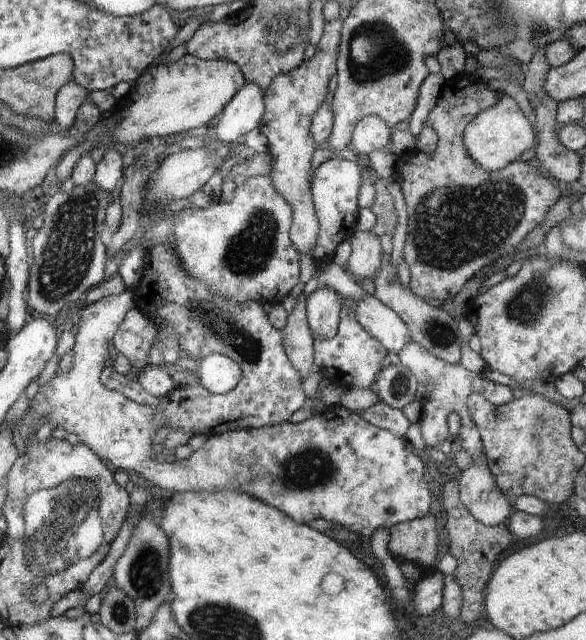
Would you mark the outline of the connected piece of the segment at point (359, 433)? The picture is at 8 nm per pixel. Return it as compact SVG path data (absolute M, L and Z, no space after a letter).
M126 289L123 293L119 295L110 295L104 298L101 298L99 301L87 306L84 309L83 315L81 315L79 325L79 333L76 334L76 341L74 344L73 353L73 365L71 365L71 371L69 373L57 373L54 377L43 387L43 389L38 389L33 397L33 400L30 401L31 409L27 411L27 415L23 419L23 422L20 423L20 435L23 439L33 439L36 432L44 423L51 423L55 429L63 429L63 431L68 433L73 433L75 437L78 437L79 444L85 445L96 453L102 460L104 460L111 468L116 468L119 470L135 471L139 475L144 475L145 479L148 479L153 483L153 485L158 485L163 489L169 489L177 492L195 492L195 491L221 491L221 490L231 490L239 491L239 493L245 493L255 499L259 499L279 511L285 511L291 515L291 519L295 519L297 523L309 523L311 519L327 519L327 521L334 523L335 525L341 525L343 528L347 528L359 535L364 535L365 537L371 537L377 529L389 529L391 526L394 526L399 522L411 521L412 519L417 519L427 515L431 511L431 495L429 491L429 483L431 482L430 478L427 477L427 468L423 464L423 460L420 457L412 453L409 448L410 442L405 438L399 439L397 435L389 433L389 431L384 429L379 429L374 425L371 425L367 420L364 420L360 414L353 413L349 409L345 409L343 406L330 406L322 414L315 414L311 418L302 421L300 423L282 423L279 425L272 425L269 427L262 428L251 428L245 430L231 430L228 432L223 432L222 434L215 434L208 436L205 444L201 449L194 451L191 454L191 457L186 460L178 460L177 462L168 464L163 461L154 461L151 459L150 451L152 448L152 441L155 437L155 433L163 427L163 415L159 415L155 409L151 409L149 405L141 405L131 401L128 397L125 397L122 393L118 391L113 391L107 389L100 380L100 373L105 367L105 361L112 356L112 341L115 335L115 332L119 329L119 324L124 320L125 314L131 308L135 306L135 299L133 299L133 292L130 289Z

